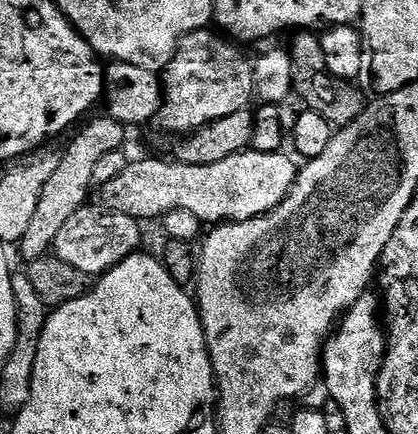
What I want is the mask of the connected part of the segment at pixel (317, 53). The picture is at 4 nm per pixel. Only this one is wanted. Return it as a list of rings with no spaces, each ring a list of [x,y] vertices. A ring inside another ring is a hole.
[[[298,31],[293,34],[293,37],[294,42],[288,45],[288,52],[292,59],[294,93],[306,100],[307,107],[314,112],[311,114],[327,121],[331,127],[351,125],[366,108],[367,98],[362,98],[362,93],[357,89],[359,87],[357,84],[341,81],[327,71],[324,63],[322,39],[317,32]]]

